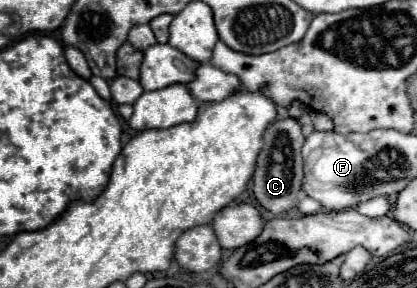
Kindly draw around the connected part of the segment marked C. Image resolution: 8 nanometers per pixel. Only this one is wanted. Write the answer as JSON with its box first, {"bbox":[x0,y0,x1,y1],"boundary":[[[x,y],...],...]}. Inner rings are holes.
{"bbox":[253,118,305,214],"boundary":[[[295,118],[275,120],[267,132],[265,132],[265,146],[257,158],[257,170],[253,176],[253,194],[257,202],[273,212],[283,214],[295,208],[297,198],[301,196],[303,186],[303,158],[301,158],[301,146],[305,142],[305,136],[301,134],[301,126]]]}

